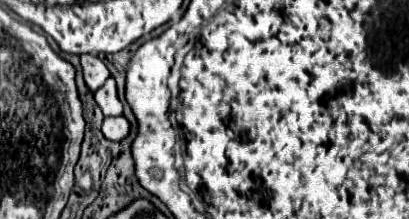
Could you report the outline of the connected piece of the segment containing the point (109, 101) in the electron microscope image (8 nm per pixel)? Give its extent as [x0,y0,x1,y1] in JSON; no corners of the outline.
[94,77,122,117]

